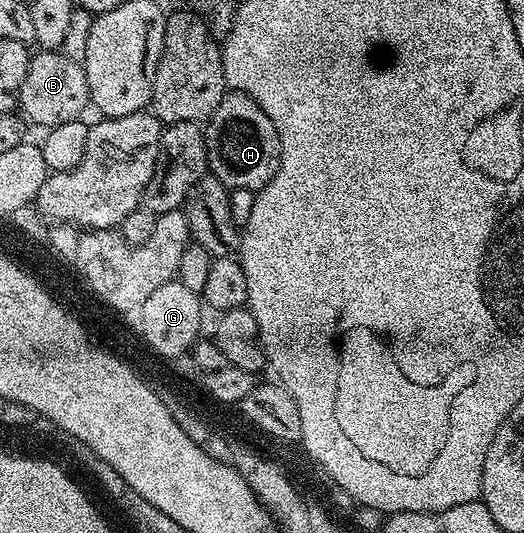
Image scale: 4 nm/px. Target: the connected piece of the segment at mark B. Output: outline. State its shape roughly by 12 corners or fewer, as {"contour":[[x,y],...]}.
{"contour":[[35,53],[16,92],[41,128],[79,121],[91,105],[85,65]]}

